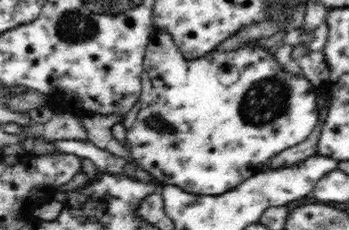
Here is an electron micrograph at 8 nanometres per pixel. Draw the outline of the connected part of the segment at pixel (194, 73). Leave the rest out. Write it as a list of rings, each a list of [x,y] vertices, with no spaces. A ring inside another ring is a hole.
[[[153,27],[146,49],[145,72],[141,76],[141,107],[134,124],[127,129],[124,146],[127,147],[132,158],[136,159],[138,166],[148,171],[161,184],[174,185],[182,188],[184,192],[194,193],[195,195],[214,196],[228,192],[230,189],[236,188],[243,180],[246,180],[246,176],[252,176],[252,174],[259,173],[261,170],[266,170],[268,159],[275,157],[281,150],[305,142],[306,138],[309,138],[314,132],[314,128],[317,128],[319,111],[316,107],[316,95],[314,94],[317,87],[313,86],[304,75],[298,76],[286,72],[276,61],[275,54],[256,45],[254,40],[241,44],[237,50],[231,52],[217,52],[214,50],[202,56],[202,58],[198,58],[198,60],[186,60],[171,36],[166,34],[165,31],[158,30],[157,27]],[[154,116],[159,118],[167,126],[167,129],[150,128],[150,121],[148,120],[154,118]]]

